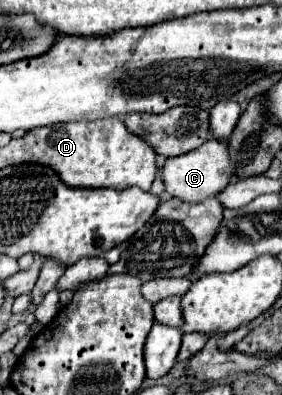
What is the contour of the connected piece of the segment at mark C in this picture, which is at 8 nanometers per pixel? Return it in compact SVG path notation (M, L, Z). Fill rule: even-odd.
M216 138L206 140L202 146L190 150L188 154L168 158L164 162L164 170L162 170L162 180L166 184L166 192L176 198L182 198L186 202L202 202L210 196L220 194L232 182L232 178L234 178L234 172L232 172L228 142L216 140Z

